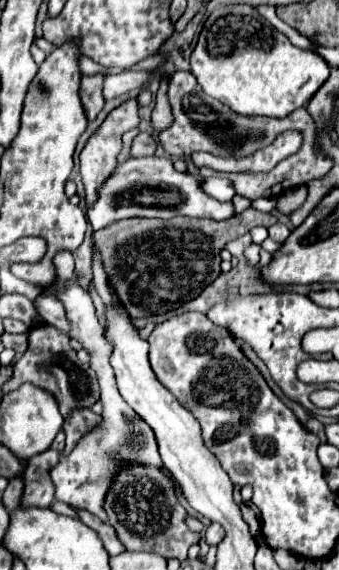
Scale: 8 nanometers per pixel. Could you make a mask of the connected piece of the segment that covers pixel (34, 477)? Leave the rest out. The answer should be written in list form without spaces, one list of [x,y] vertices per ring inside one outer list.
[[[45,452],[45,454],[39,454],[39,456],[33,456],[29,462],[27,462],[27,468],[25,468],[25,476],[23,476],[23,482],[25,482],[25,492],[23,492],[23,500],[21,500],[21,506],[25,508],[47,508],[53,504],[55,500],[55,486],[51,482],[51,468],[57,466],[59,462],[59,456],[61,452]]]

